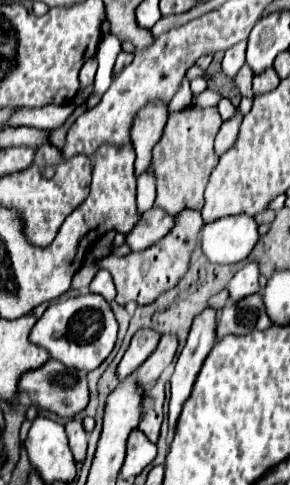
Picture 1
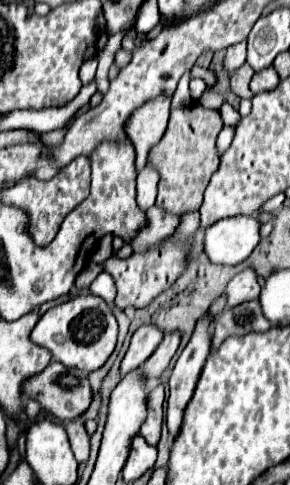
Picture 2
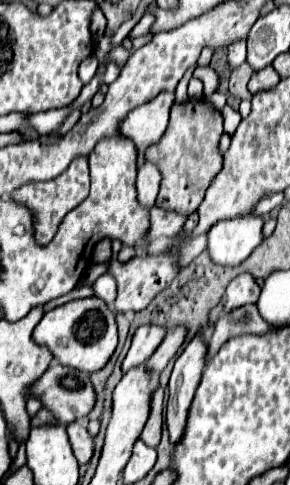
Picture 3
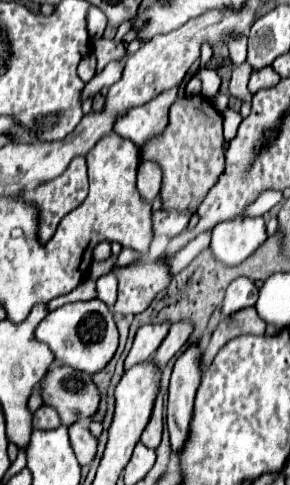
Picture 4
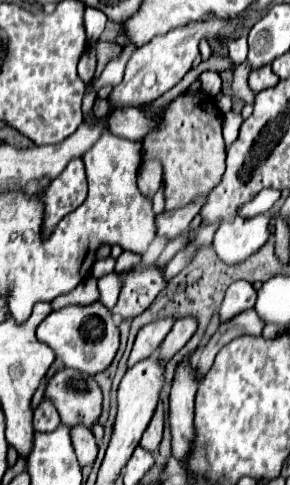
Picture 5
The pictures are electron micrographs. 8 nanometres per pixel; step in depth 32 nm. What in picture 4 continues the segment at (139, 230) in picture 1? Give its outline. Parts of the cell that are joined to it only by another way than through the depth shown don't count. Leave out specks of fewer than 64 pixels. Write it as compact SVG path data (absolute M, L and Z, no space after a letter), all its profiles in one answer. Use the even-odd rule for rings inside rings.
M196 208L188 210L188 212L176 212L176 210L168 210L168 212L158 210L158 212L154 212L154 216L152 216L154 236L160 236L160 234L166 234L168 238L178 236L182 230L186 230L188 220L192 218L194 212L196 212Z

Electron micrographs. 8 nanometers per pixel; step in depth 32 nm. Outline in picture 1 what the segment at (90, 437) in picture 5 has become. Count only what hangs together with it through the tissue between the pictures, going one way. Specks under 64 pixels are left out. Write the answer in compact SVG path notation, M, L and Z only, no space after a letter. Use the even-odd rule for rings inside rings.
M70 420L66 424L66 434L68 434L70 448L72 448L72 454L74 454L76 462L84 462L86 450L88 450L88 434L86 434L82 422L80 420Z

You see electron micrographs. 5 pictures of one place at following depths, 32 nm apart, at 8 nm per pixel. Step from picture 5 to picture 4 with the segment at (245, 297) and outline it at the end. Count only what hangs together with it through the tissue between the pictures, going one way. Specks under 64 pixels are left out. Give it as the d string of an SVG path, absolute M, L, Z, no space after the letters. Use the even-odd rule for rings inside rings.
M236 278L226 288L226 298L224 298L220 312L222 312L222 316L232 316L232 312L254 306L256 298L258 298L258 288L254 286L254 282L248 278Z

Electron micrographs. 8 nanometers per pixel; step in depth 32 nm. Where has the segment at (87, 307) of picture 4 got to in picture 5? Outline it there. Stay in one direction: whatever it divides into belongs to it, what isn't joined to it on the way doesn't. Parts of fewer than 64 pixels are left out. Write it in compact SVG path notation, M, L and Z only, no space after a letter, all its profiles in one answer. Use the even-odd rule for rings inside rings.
M100 302L56 310L38 326L36 334L40 342L48 344L56 352L56 358L62 360L66 368L76 368L78 372L88 372L90 376L104 372L112 364L120 344L118 326L114 324L112 312Z

